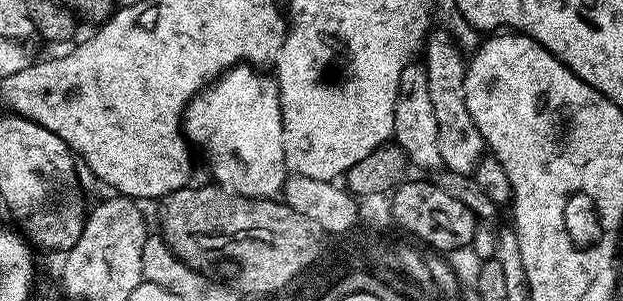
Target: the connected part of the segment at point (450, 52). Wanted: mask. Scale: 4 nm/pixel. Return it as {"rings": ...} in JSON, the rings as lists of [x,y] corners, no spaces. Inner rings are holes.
{"rings":[[[438,31],[430,32],[429,38],[425,44],[426,71],[428,73],[429,96],[433,101],[434,116],[437,117],[437,138],[441,149],[442,166],[453,173],[474,176],[477,165],[483,160],[485,154],[485,144],[477,125],[473,125],[473,117],[469,117],[469,109],[465,109],[465,73],[467,72],[467,63],[465,55],[461,50],[460,44],[453,38],[452,32]]]}

